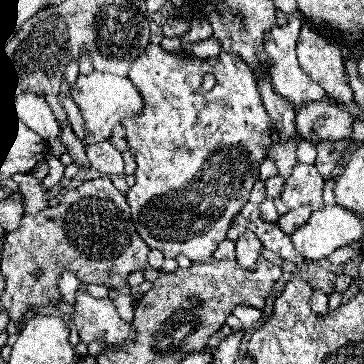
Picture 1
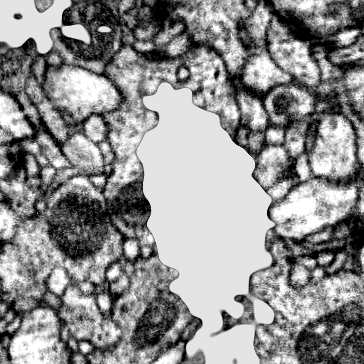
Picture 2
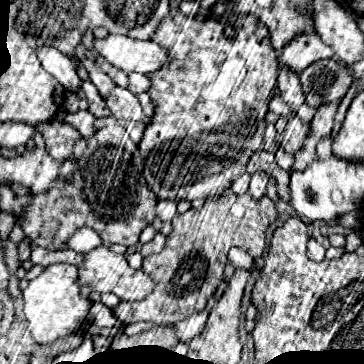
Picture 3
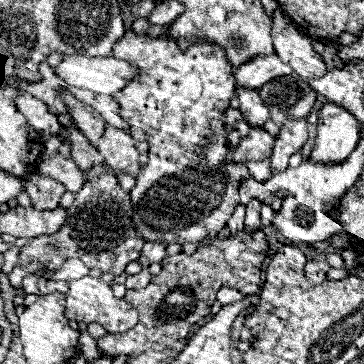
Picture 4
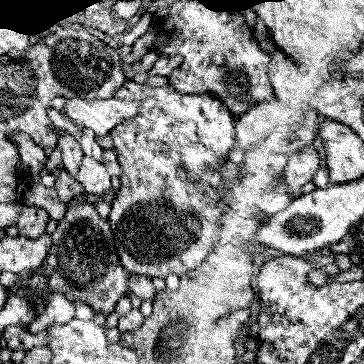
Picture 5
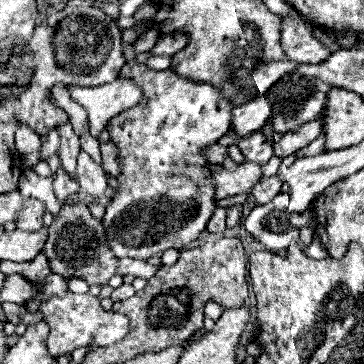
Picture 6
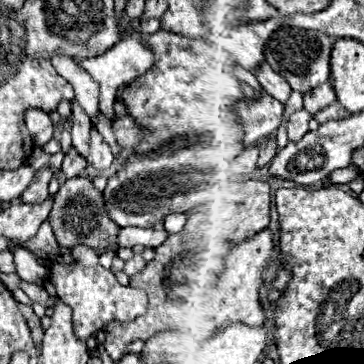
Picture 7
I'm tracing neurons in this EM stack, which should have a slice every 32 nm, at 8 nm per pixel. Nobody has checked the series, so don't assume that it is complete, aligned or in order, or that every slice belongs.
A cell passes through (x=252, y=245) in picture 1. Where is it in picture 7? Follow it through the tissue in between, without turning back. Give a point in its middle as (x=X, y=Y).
(x=268, y=146)

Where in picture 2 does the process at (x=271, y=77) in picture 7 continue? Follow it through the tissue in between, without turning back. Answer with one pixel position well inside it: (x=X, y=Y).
(x=252, y=110)

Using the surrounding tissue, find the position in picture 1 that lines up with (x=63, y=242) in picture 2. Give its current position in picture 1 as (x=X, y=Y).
(x=77, y=240)

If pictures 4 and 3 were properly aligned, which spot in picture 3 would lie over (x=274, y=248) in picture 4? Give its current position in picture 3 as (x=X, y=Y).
(x=278, y=216)

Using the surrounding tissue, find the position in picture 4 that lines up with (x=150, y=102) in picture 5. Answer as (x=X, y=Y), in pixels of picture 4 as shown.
(x=154, y=59)

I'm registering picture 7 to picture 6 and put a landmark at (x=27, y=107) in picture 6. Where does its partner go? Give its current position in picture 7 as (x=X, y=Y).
(x=29, y=81)

